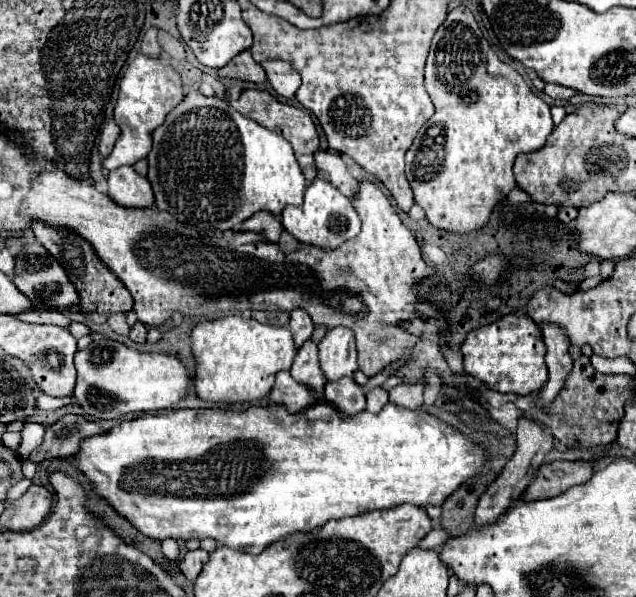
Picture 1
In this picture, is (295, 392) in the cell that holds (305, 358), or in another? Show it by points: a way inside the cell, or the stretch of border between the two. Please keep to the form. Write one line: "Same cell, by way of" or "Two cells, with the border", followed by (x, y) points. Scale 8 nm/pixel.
Two cells, with the border (289, 370), (289, 372), (292, 374), (292, 377), (296, 381), (298, 381), (298, 383), (306, 384), (314, 392), (317, 402)

